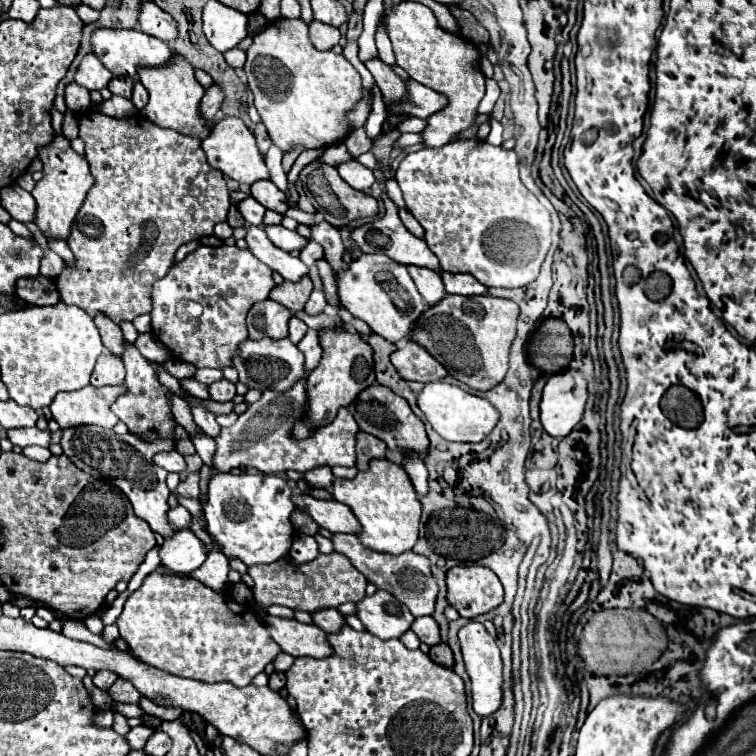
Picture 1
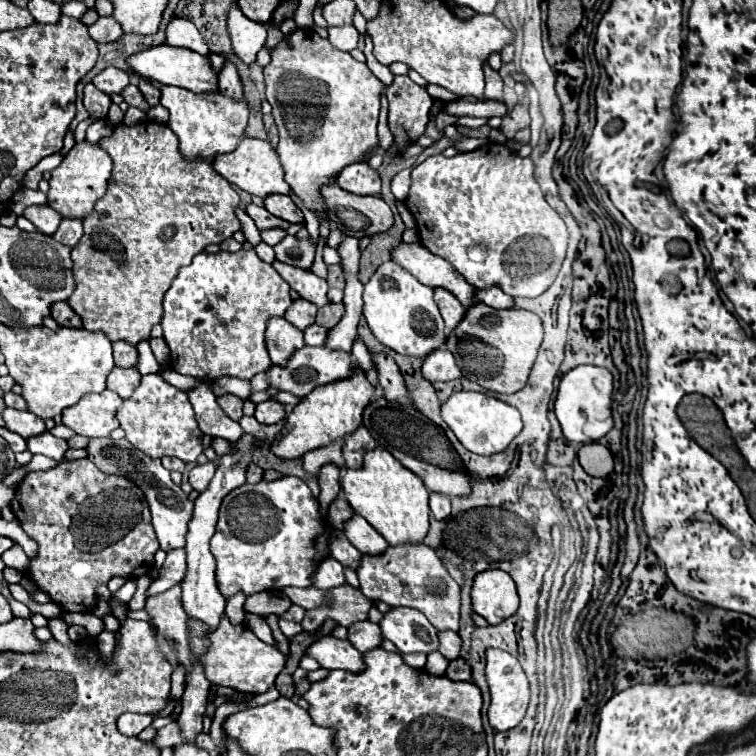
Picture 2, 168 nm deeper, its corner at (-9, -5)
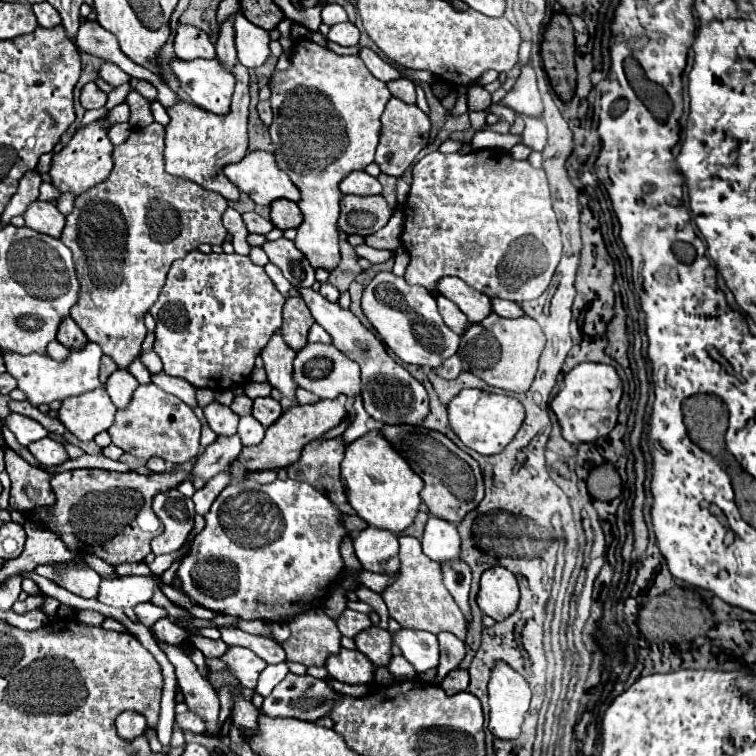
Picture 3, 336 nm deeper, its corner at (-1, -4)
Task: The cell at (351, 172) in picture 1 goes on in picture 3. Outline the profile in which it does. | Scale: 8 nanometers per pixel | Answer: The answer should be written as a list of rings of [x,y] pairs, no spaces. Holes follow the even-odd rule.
[[[351,171],[341,183],[339,183],[341,191],[347,195],[347,193],[353,193],[353,195],[377,195],[381,193],[381,183],[367,175],[365,171]]]

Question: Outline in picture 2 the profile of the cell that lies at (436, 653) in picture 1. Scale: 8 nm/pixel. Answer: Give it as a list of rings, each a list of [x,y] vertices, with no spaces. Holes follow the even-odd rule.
[[[457,658],[449,664],[447,668],[447,674],[445,674],[449,680],[471,680],[471,666],[463,660],[463,658]]]

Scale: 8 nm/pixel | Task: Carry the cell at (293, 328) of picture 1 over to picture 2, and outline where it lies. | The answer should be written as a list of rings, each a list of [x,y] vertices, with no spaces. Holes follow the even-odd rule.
[[[313,324],[305,330],[305,344],[309,346],[323,346],[327,340],[327,328],[319,326],[319,324]]]

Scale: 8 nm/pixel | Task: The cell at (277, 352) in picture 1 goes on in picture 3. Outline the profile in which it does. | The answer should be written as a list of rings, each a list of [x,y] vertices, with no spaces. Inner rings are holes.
[[[307,343],[301,351],[297,351],[293,381],[299,387],[319,395],[321,399],[335,399],[341,393],[345,393],[347,397],[353,397],[355,393],[361,391],[359,365],[351,361],[347,355],[343,355],[341,351],[337,351],[337,347],[321,345],[321,343]]]

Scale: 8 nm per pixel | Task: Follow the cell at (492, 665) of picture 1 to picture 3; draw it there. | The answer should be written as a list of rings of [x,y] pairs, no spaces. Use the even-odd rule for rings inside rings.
[[[497,661],[489,679],[489,731],[499,739],[515,739],[529,709],[527,681],[505,661]]]

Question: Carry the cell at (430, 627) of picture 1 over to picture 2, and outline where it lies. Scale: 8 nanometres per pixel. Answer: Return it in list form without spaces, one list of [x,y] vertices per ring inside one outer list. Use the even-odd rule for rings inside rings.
[[[439,632],[439,652],[447,658],[447,660],[455,660],[459,658],[459,652],[461,652],[461,638],[457,632]]]

